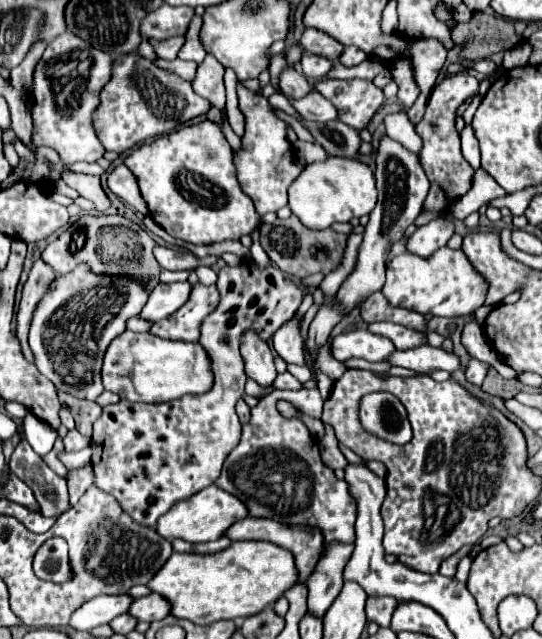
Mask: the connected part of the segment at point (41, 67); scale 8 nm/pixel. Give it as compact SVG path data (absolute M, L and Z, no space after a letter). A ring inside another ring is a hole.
M62 33L48 43L42 61L34 71L34 89L30 101L34 119L32 141L36 145L48 145L56 149L62 163L96 163L104 153L90 125L90 115L98 105L98 93L102 85L106 85L110 79L110 65L112 57L108 53L88 47L72 33Z

